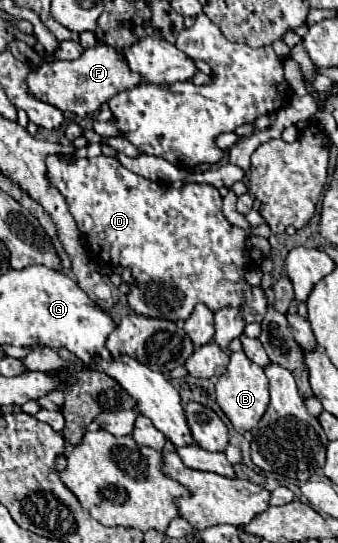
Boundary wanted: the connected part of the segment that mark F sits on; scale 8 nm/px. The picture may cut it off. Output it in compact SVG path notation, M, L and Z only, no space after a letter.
M97 44L95 48L85 50L77 60L65 60L65 62L53 60L53 62L45 62L37 68L31 68L25 82L27 82L29 94L33 94L37 100L47 102L47 104L59 108L61 112L71 112L71 114L77 114L83 118L83 116L99 110L99 106L103 102L107 102L113 94L137 86L141 82L141 76L133 74L125 66L121 54L115 48Z

